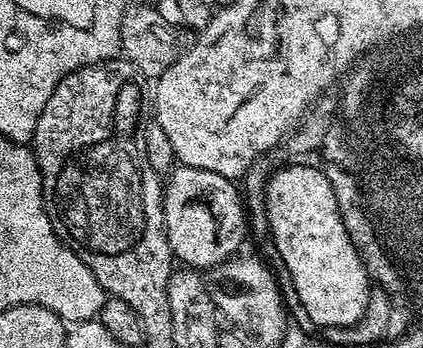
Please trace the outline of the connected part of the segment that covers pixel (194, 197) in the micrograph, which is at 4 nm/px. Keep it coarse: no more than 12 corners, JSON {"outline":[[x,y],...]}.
{"outline":[[180,165],[167,174],[172,256],[220,267],[248,233],[233,182]]}

